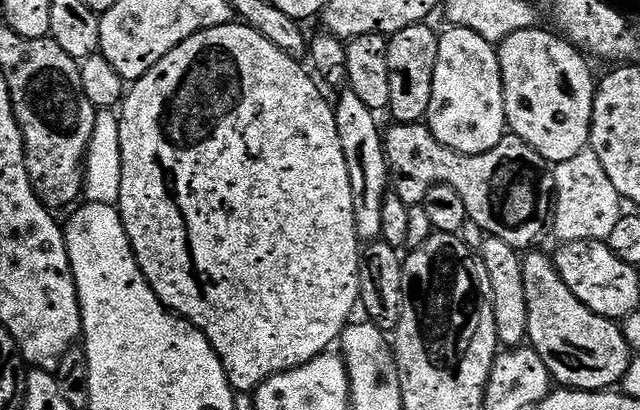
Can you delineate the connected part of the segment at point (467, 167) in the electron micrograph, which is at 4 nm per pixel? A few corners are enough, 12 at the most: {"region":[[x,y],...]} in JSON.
{"region":[[427,123],[383,133],[395,195],[462,194],[469,221],[518,250],[544,236],[556,173],[508,134],[471,156]]}

